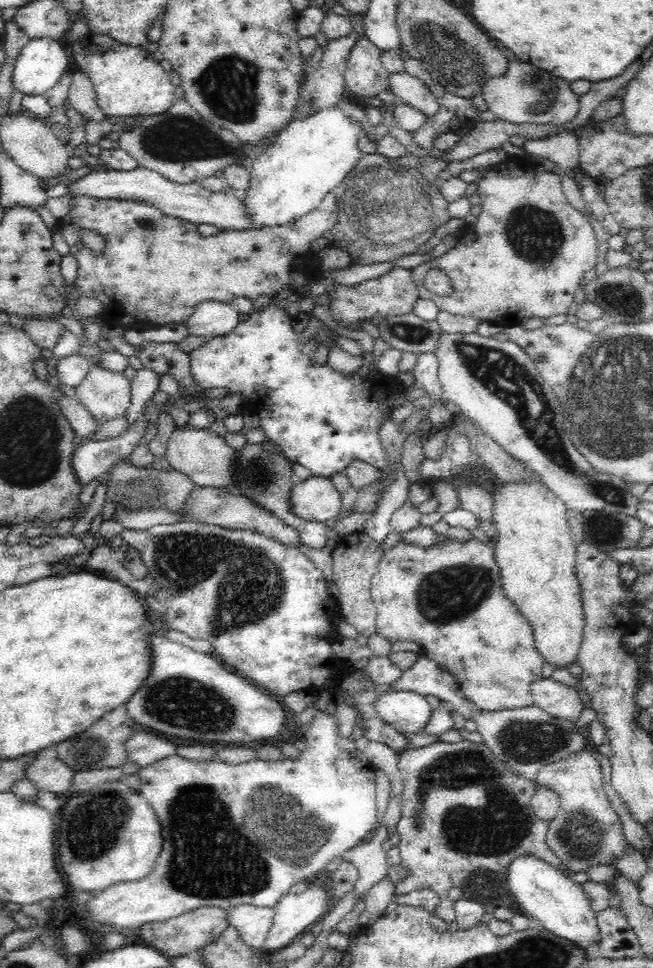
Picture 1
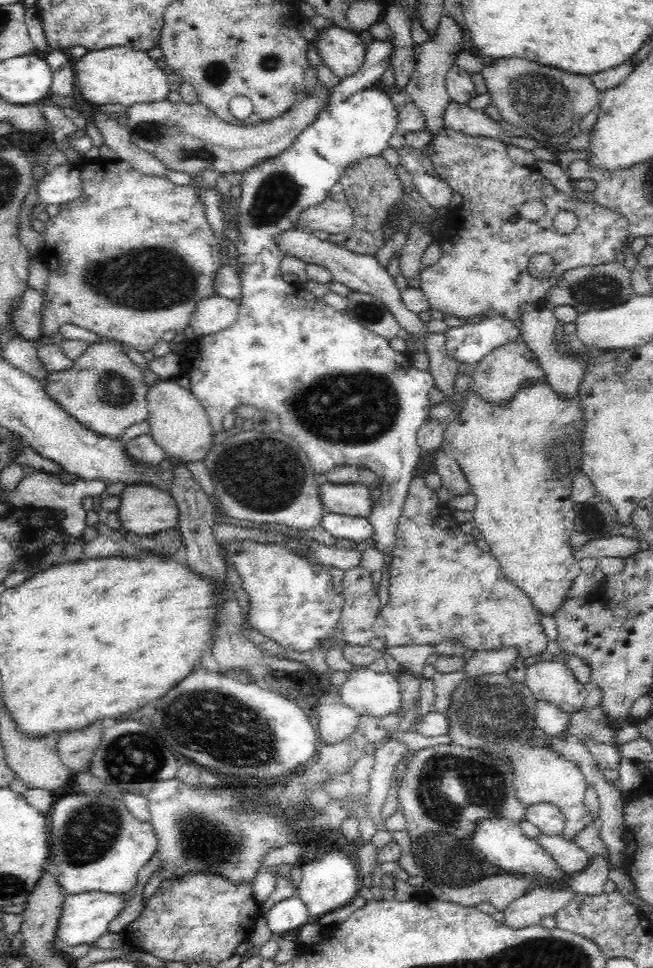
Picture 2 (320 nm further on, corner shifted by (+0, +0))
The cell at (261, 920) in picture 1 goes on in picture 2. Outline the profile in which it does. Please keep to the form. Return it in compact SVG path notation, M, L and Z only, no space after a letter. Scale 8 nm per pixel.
M298 894L277 902L265 916L270 930L274 934L284 934L288 930L298 930L304 924L312 922L308 907Z

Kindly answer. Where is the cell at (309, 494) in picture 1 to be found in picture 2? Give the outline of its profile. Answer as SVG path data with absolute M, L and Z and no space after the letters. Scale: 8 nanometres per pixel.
M330 482L319 486L323 509L328 512L346 516L366 518L376 502L372 500L371 489L366 484L332 484Z

